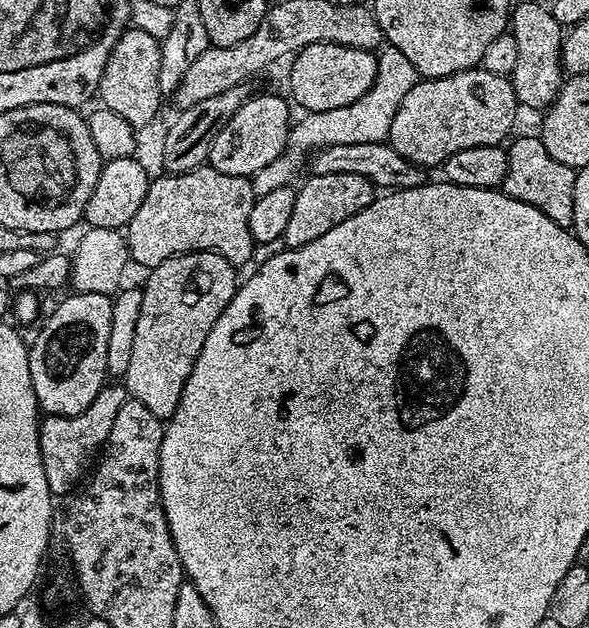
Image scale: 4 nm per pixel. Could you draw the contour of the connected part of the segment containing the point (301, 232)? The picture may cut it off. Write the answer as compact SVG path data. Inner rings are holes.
M359 173L310 174L308 178L302 187L296 188L295 210L291 212L283 240L284 246L289 249L307 245L315 241L315 237L323 237L327 229L335 229L335 225L347 221L347 217L355 217L355 213L367 209L375 198L372 181L359 177Z

